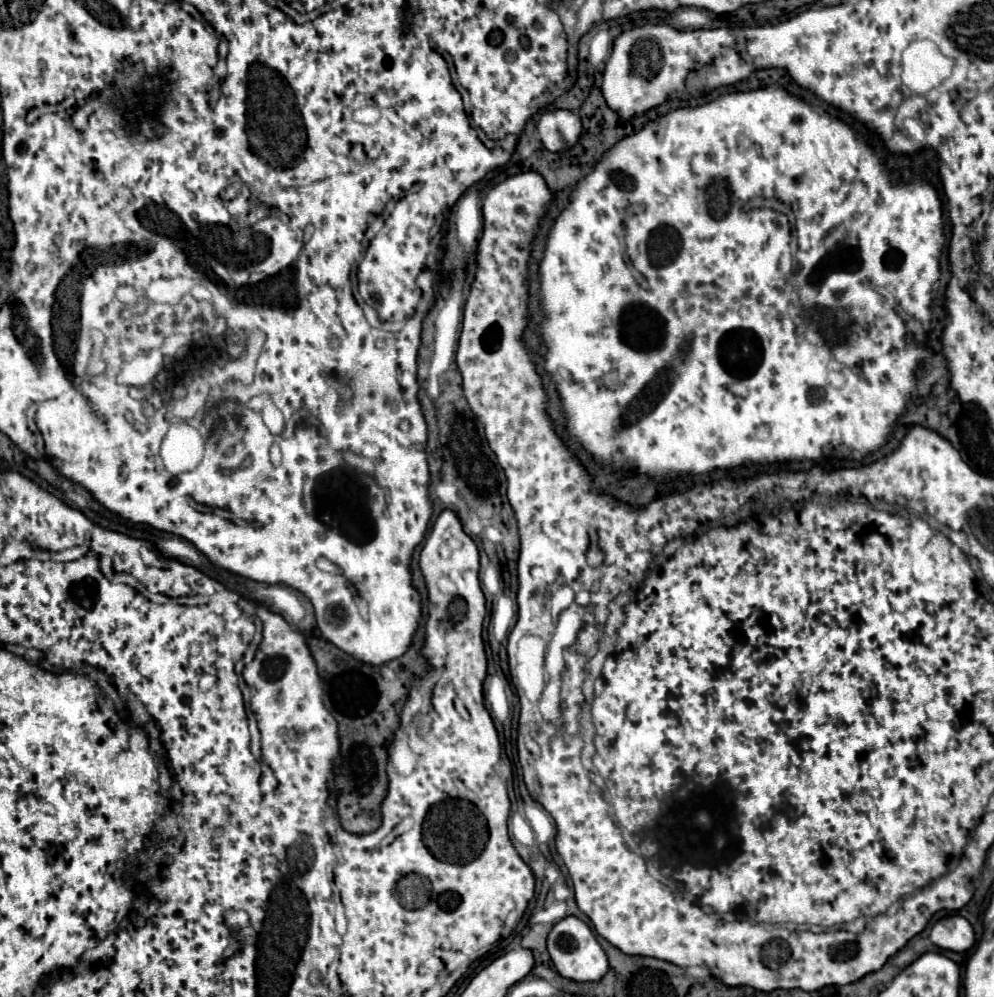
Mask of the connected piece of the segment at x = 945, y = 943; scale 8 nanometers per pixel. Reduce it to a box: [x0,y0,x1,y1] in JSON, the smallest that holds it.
[930,915,976,953]

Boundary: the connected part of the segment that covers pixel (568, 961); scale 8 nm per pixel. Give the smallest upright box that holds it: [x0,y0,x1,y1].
[548,915,608,981]

